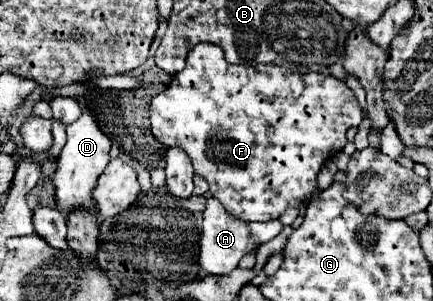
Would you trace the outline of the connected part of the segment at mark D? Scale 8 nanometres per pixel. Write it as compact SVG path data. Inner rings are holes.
M83 107L81 115L77 121L67 125L67 143L61 149L61 155L57 159L57 171L53 175L53 183L57 187L57 205L59 209L67 215L75 207L87 207L87 209L97 209L93 201L93 187L97 183L97 177L103 173L103 167L109 161L109 149L111 149L111 139L101 131L95 113L91 107Z

